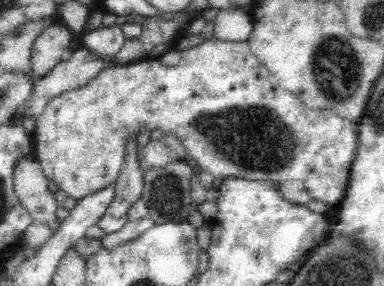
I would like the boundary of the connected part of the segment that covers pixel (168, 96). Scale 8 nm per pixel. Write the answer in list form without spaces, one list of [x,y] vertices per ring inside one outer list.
[[[203,39],[201,41],[195,40],[191,41],[191,43],[188,46],[187,50],[184,50],[181,53],[181,59],[179,60],[179,63],[175,66],[167,66],[160,63],[159,58],[143,58],[142,60],[137,60],[135,62],[129,62],[125,65],[112,65],[108,68],[102,68],[100,72],[96,72],[92,76],[92,79],[88,79],[88,82],[81,83],[80,86],[74,86],[70,88],[70,90],[64,90],[64,92],[61,92],[59,95],[56,95],[50,102],[47,102],[47,105],[45,110],[41,112],[41,114],[38,117],[38,126],[39,131],[37,132],[37,153],[35,154],[35,159],[40,163],[40,168],[42,169],[42,172],[44,173],[44,177],[46,177],[46,180],[52,182],[56,182],[58,186],[58,190],[66,193],[66,196],[71,196],[74,199],[84,198],[84,196],[88,196],[88,194],[96,192],[96,190],[102,190],[104,186],[108,186],[108,184],[112,184],[112,182],[115,182],[115,180],[118,178],[118,174],[120,172],[120,168],[122,166],[122,154],[124,154],[124,138],[128,136],[128,130],[138,130],[138,133],[143,129],[156,129],[159,127],[163,132],[164,131],[171,131],[178,140],[185,145],[185,152],[187,159],[193,164],[195,171],[205,171],[212,174],[213,178],[224,178],[224,177],[236,177],[236,178],[244,178],[246,179],[264,179],[264,180],[270,180],[270,181],[278,181],[278,180],[297,180],[302,182],[302,187],[304,187],[304,191],[308,193],[308,195],[311,196],[313,200],[320,200],[320,202],[328,202],[328,204],[336,204],[336,202],[339,202],[340,198],[344,196],[344,190],[346,190],[346,184],[348,182],[348,172],[350,170],[350,164],[352,164],[352,156],[354,154],[354,150],[356,150],[356,135],[358,134],[358,123],[350,120],[349,118],[340,117],[338,115],[338,112],[334,110],[334,108],[326,108],[326,109],[313,109],[309,106],[306,106],[304,102],[302,102],[299,98],[296,98],[295,94],[290,94],[288,90],[282,90],[281,86],[278,86],[279,82],[268,72],[268,69],[260,64],[260,61],[250,52],[250,49],[248,48],[248,44],[245,41],[241,42],[222,42],[220,40],[214,40],[214,39]]]

